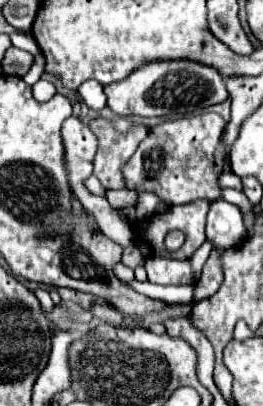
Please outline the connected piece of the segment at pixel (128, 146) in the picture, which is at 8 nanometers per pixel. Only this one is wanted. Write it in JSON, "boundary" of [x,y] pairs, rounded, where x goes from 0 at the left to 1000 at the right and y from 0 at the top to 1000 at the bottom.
{"boundary":[[[354,291],[338,300],[338,315],[376,340],[354,429],[399,463],[468,463],[475,443],[460,429],[460,409],[513,379],[513,365],[559,335],[567,315],[551,305],[513,305],[490,325],[460,330],[407,291]]]}

